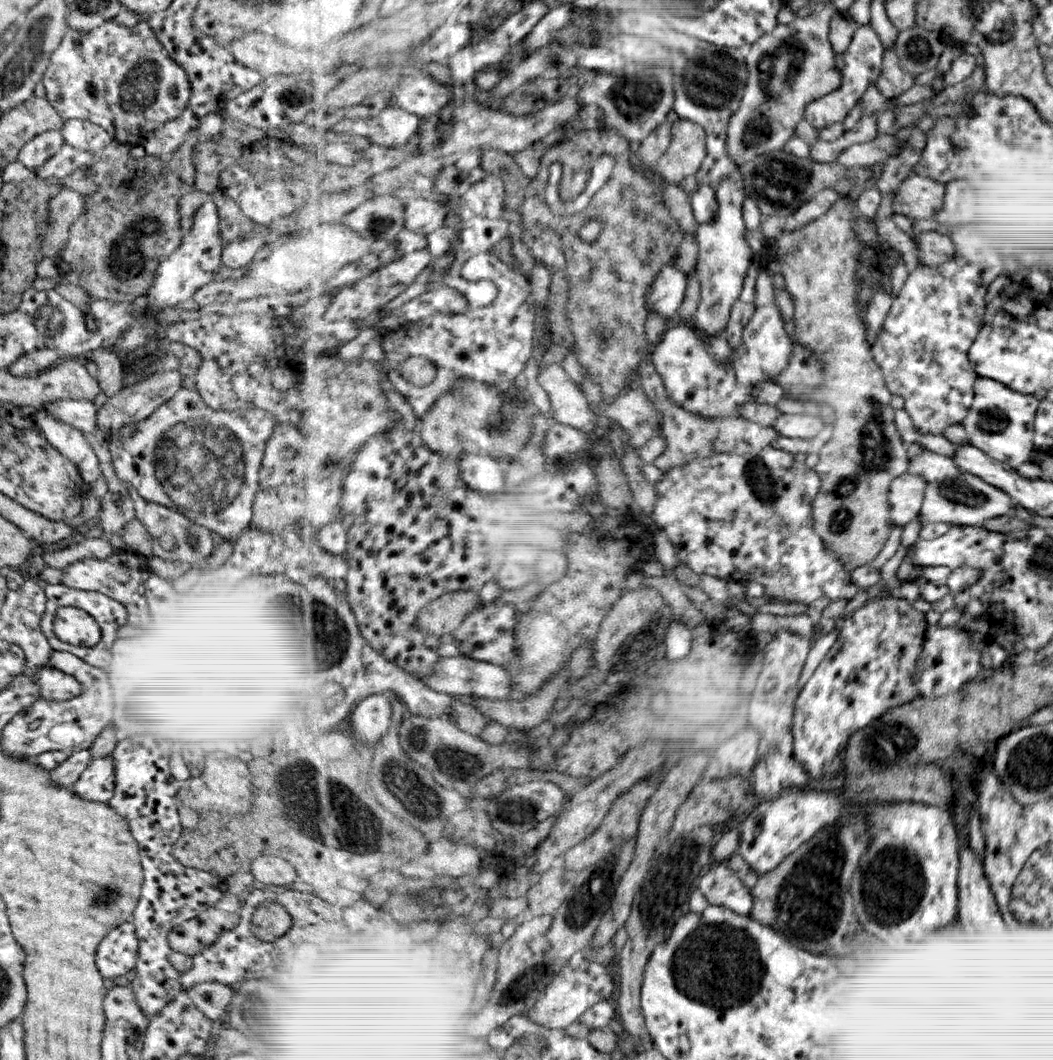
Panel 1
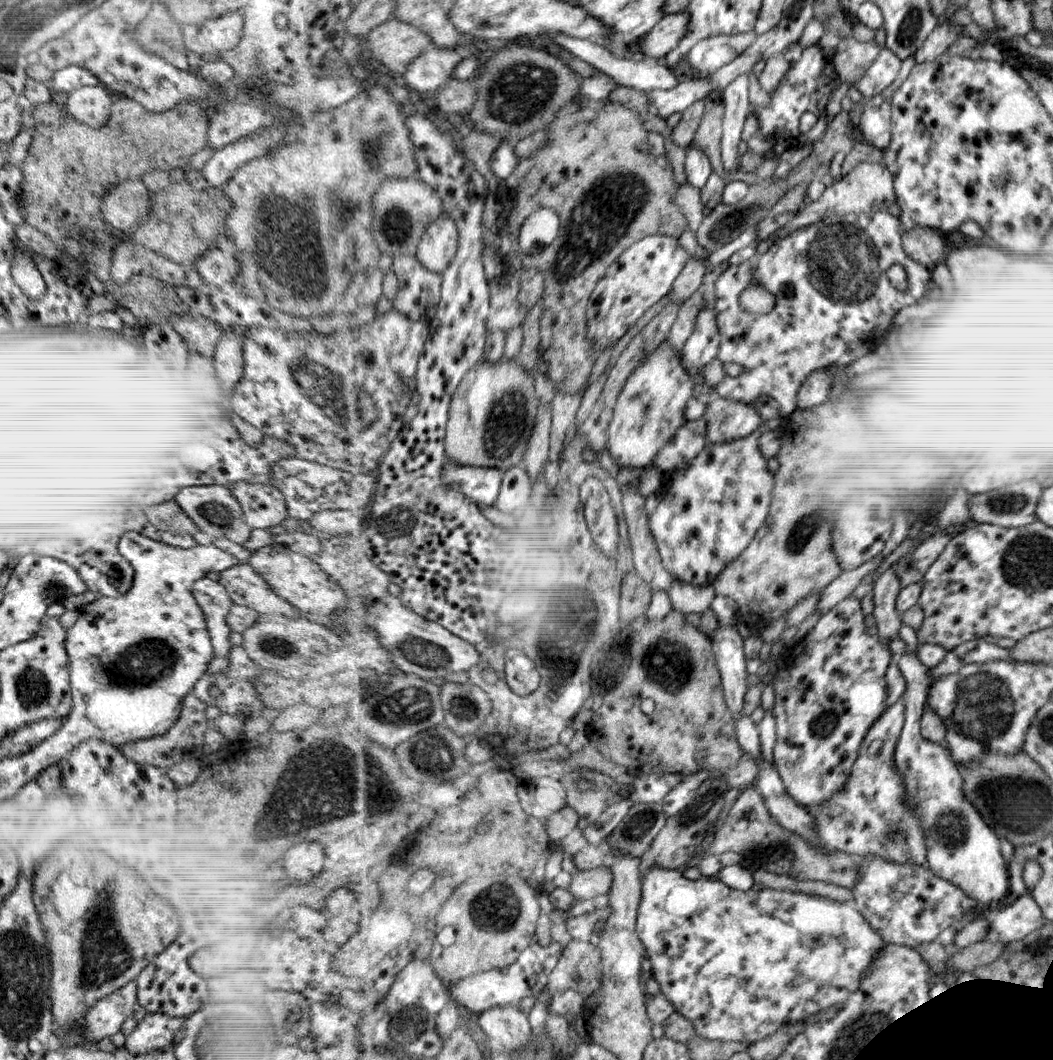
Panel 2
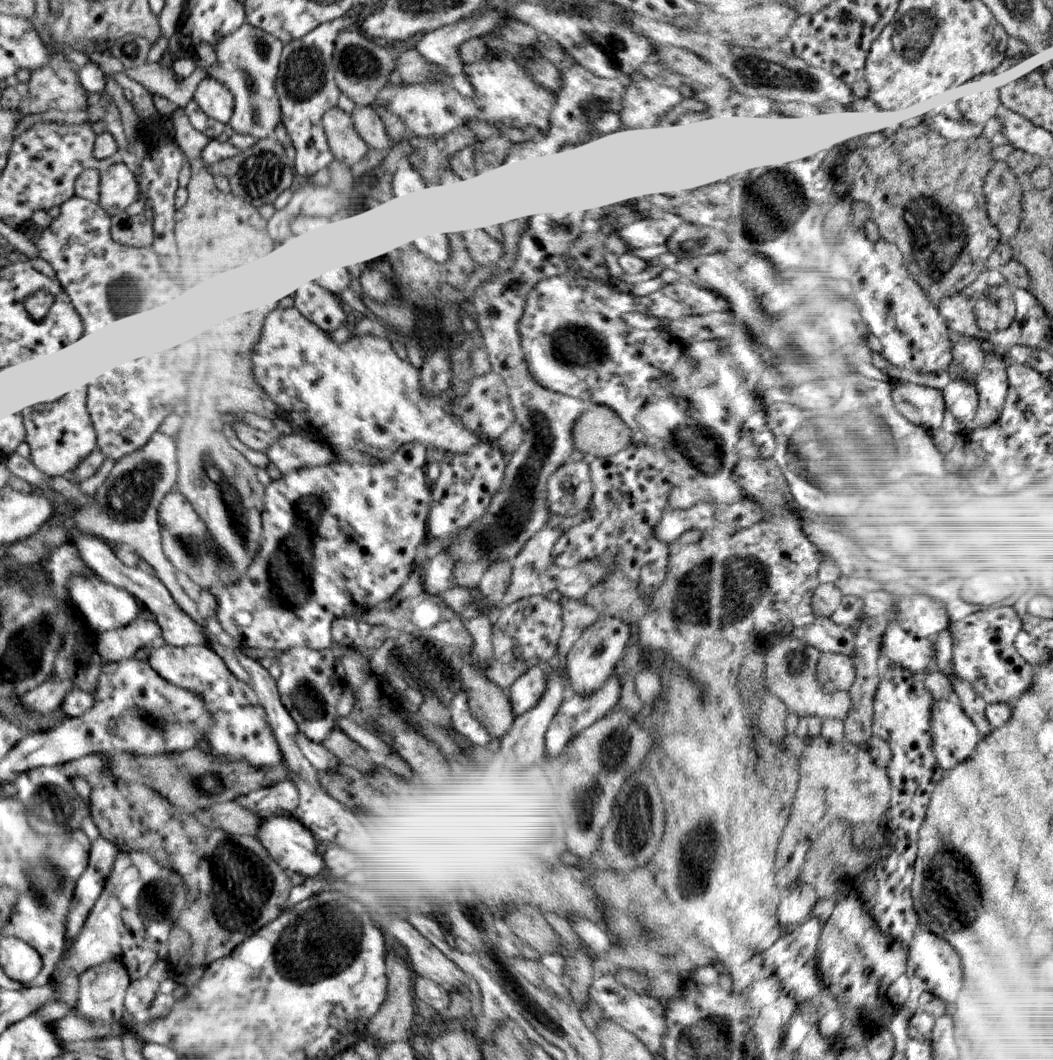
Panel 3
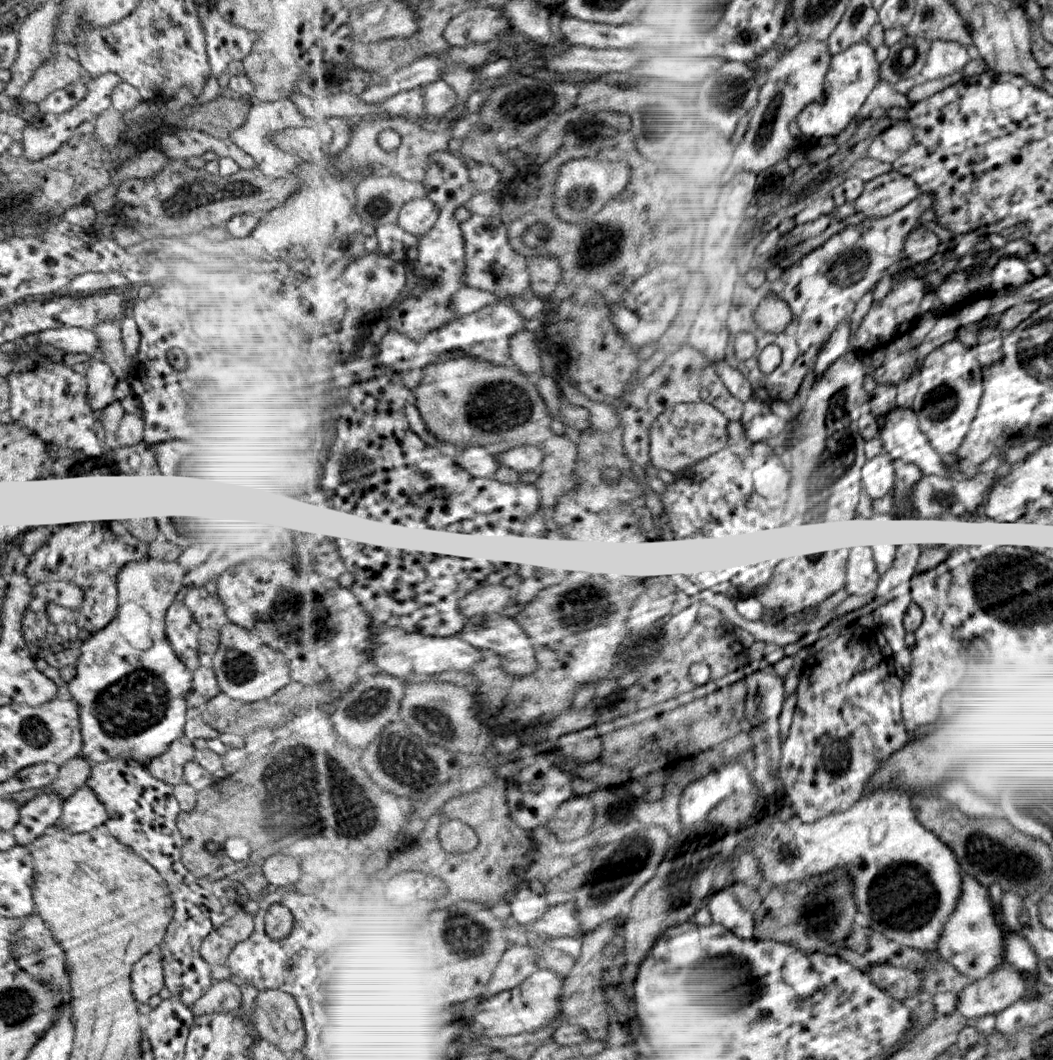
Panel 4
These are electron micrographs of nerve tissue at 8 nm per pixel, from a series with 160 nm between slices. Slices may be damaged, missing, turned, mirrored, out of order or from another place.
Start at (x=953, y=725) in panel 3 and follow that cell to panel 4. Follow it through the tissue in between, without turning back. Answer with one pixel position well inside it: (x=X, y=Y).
(x=84, y=811)

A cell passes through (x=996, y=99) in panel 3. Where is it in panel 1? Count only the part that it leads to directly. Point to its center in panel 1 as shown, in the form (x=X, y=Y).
(x=84, y=136)

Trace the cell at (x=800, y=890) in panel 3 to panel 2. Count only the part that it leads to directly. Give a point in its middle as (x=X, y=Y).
(x=303, y=861)

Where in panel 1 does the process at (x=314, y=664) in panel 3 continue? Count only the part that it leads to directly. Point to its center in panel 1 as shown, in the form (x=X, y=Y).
(x=773, y=704)

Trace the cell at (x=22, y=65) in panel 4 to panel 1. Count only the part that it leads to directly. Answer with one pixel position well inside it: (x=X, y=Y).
(x=11, y=80)

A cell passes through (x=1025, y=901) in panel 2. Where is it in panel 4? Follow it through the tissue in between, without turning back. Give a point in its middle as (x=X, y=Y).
(x=995, y=994)

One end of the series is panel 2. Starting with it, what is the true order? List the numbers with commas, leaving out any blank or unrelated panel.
2, 4, 1, 3

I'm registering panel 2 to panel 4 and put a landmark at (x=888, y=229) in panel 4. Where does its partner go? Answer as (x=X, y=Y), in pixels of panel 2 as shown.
(x=882, y=224)

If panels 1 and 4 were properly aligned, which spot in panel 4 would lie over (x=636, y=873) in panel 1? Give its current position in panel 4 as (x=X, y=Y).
(x=638, y=887)

